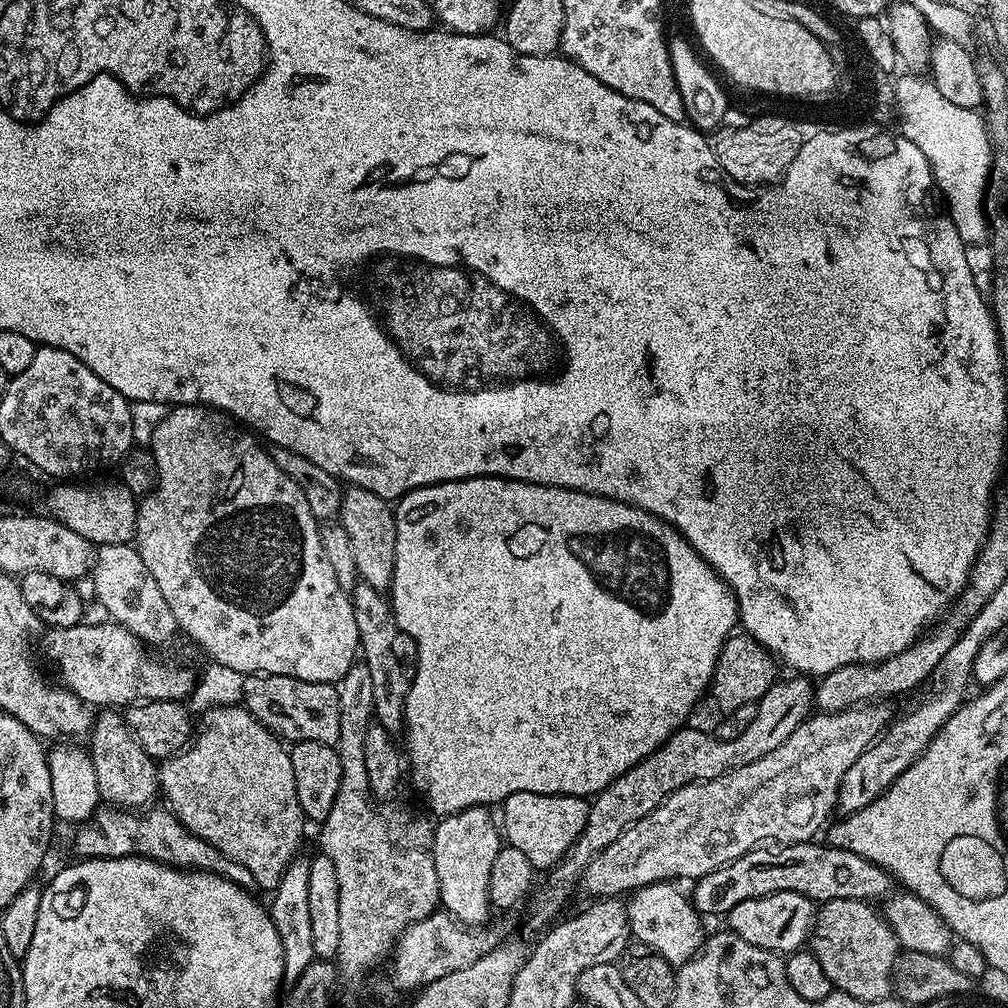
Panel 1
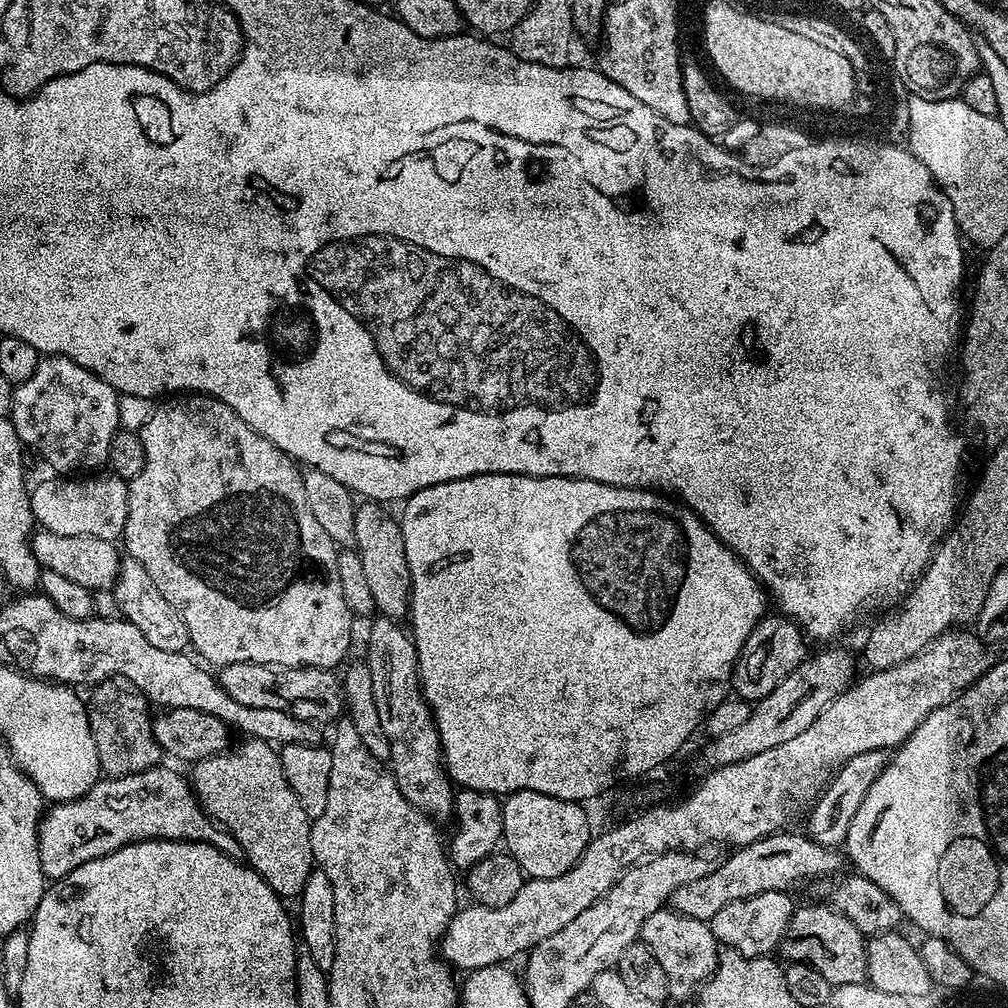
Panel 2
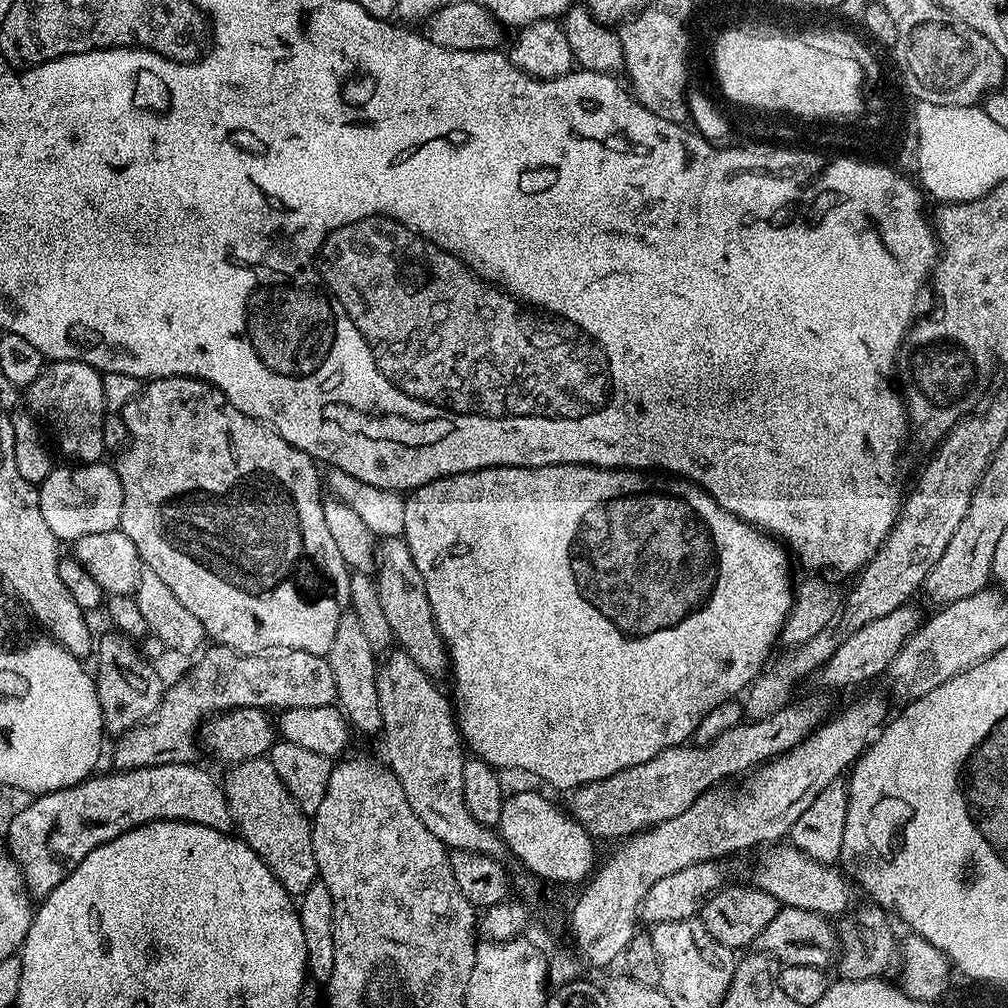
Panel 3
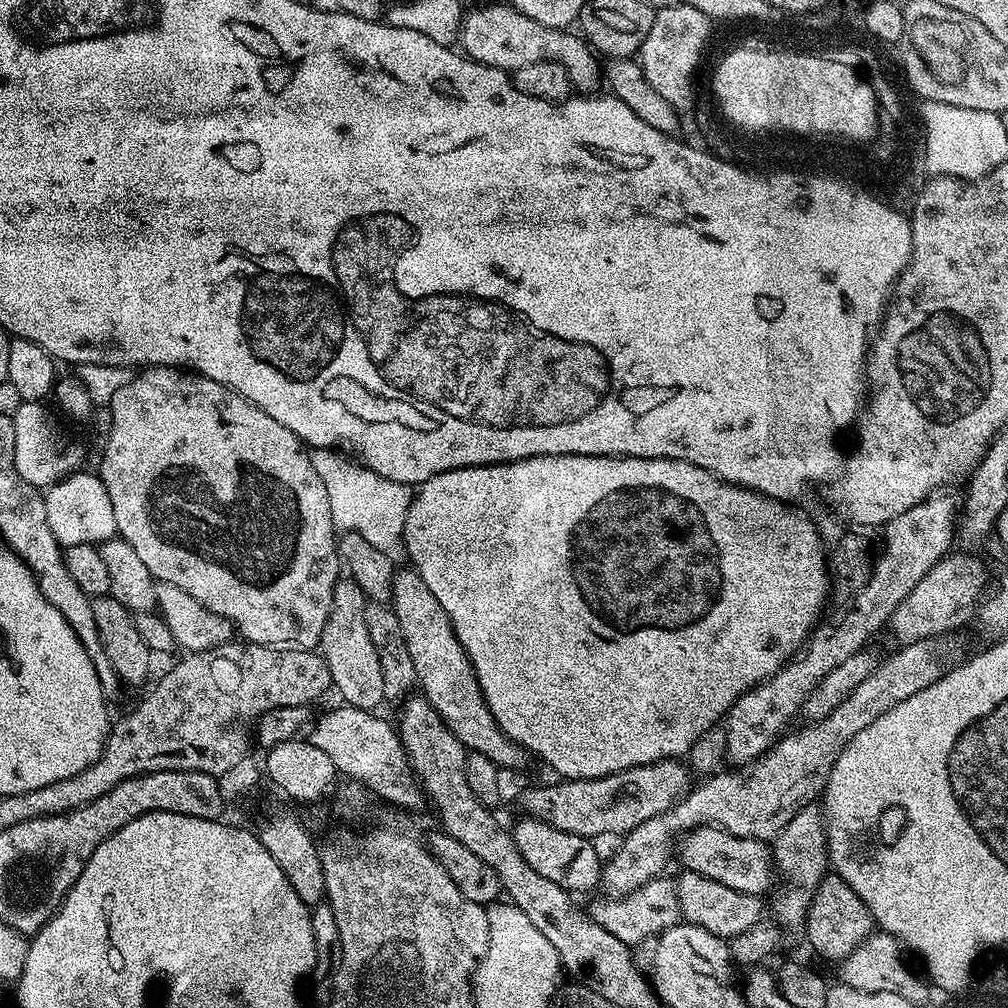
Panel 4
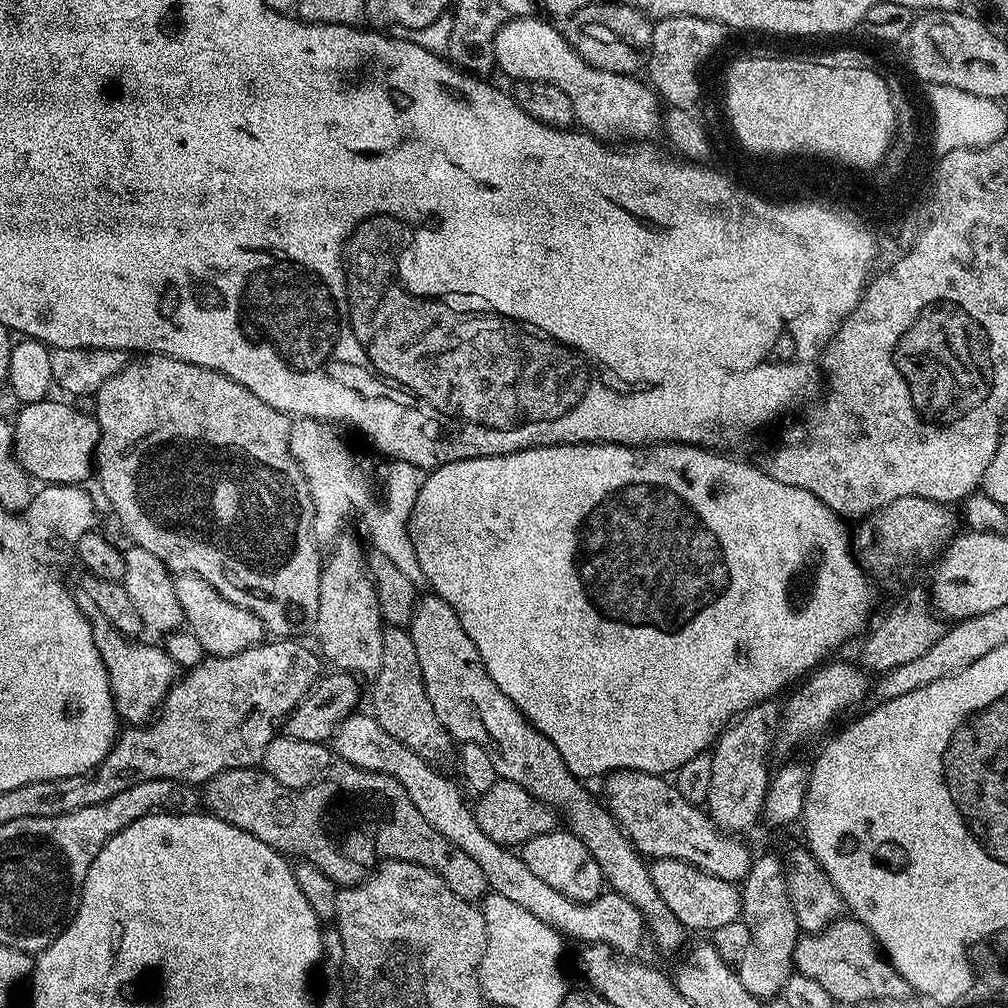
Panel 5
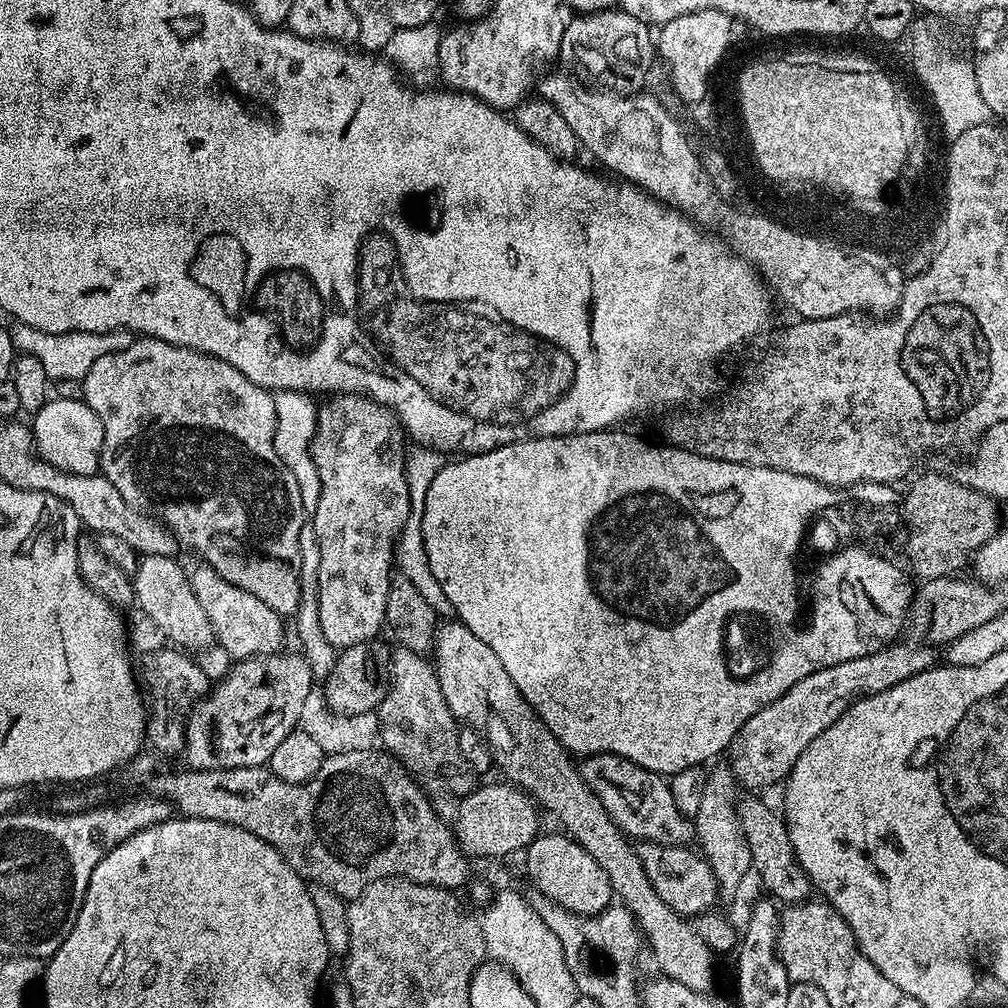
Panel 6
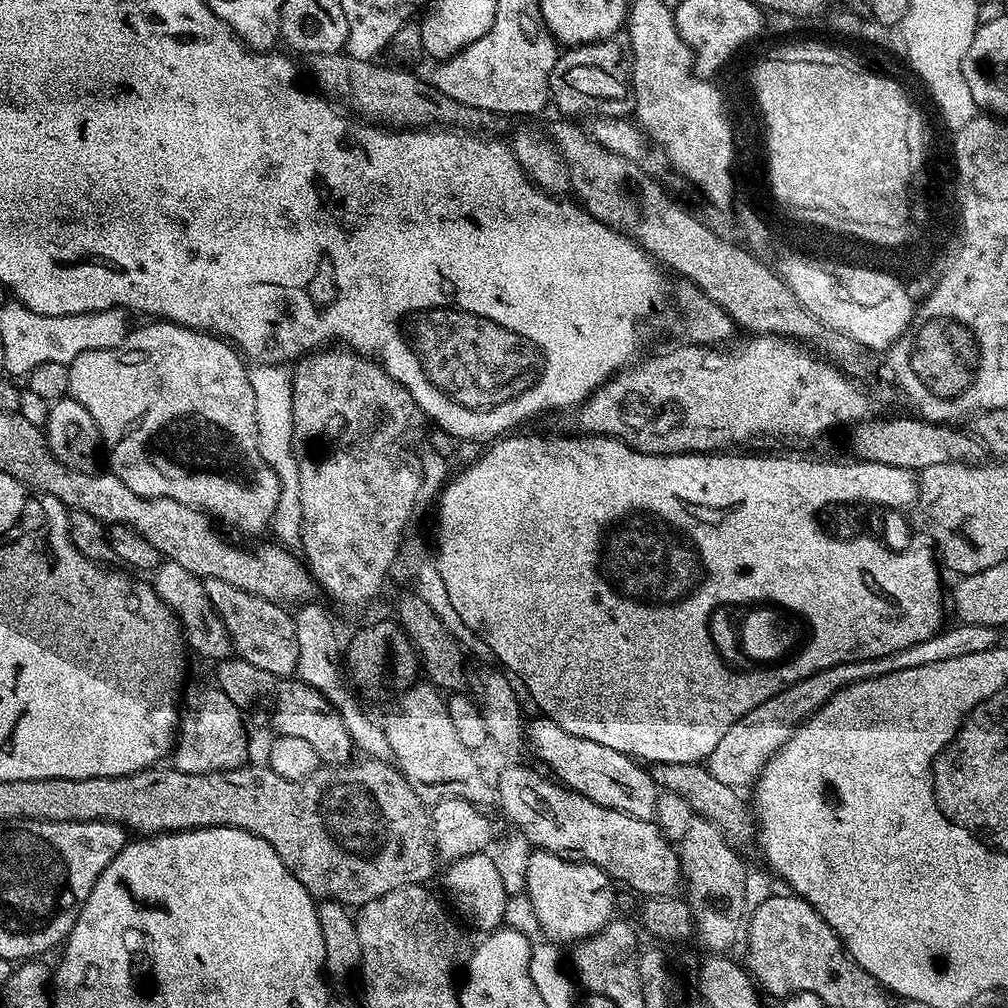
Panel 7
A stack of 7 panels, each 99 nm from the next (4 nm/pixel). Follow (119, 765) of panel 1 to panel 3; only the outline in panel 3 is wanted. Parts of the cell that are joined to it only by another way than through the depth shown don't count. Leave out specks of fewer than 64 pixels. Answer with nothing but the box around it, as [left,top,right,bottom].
[94,630,166,738]

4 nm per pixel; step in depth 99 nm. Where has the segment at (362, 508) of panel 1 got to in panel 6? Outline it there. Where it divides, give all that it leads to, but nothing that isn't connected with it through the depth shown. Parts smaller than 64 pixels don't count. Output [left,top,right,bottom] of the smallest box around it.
[434,618,717,993]

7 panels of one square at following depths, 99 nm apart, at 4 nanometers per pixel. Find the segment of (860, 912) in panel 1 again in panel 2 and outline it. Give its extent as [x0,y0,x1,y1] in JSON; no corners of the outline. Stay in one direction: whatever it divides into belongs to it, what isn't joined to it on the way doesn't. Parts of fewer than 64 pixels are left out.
[778,902,868,986]

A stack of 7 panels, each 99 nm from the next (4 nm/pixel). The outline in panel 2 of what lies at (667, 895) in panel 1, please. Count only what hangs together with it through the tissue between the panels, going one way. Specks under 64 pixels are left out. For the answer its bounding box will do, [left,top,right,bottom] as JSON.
[639,907,721,1001]

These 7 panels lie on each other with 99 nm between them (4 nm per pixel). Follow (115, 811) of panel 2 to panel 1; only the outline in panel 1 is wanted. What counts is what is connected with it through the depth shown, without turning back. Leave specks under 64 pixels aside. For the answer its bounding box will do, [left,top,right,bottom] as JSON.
[76,806,256,890]

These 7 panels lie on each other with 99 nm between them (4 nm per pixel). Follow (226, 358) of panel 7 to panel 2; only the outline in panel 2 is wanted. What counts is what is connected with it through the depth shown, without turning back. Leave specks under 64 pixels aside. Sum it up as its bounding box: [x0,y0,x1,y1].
[122,395,354,669]

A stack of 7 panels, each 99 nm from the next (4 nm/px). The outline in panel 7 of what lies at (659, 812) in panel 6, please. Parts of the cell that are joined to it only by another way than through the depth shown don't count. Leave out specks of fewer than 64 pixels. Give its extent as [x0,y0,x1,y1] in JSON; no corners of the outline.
[526,718,658,820]

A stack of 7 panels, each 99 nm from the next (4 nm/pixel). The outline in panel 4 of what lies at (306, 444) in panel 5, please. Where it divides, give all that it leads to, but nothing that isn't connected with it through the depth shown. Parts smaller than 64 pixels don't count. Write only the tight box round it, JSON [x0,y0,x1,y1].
[311,448,413,562]

